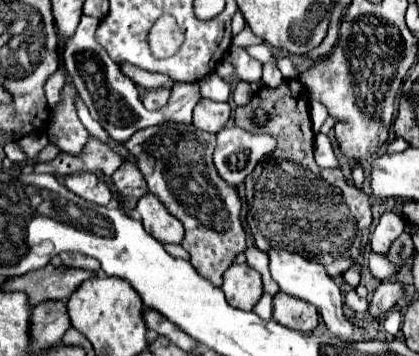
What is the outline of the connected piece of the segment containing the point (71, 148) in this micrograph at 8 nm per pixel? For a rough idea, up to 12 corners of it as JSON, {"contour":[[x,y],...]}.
{"contour":[[64,87],[52,111],[48,141],[60,151],[82,153],[90,133],[74,109],[78,91]]}

